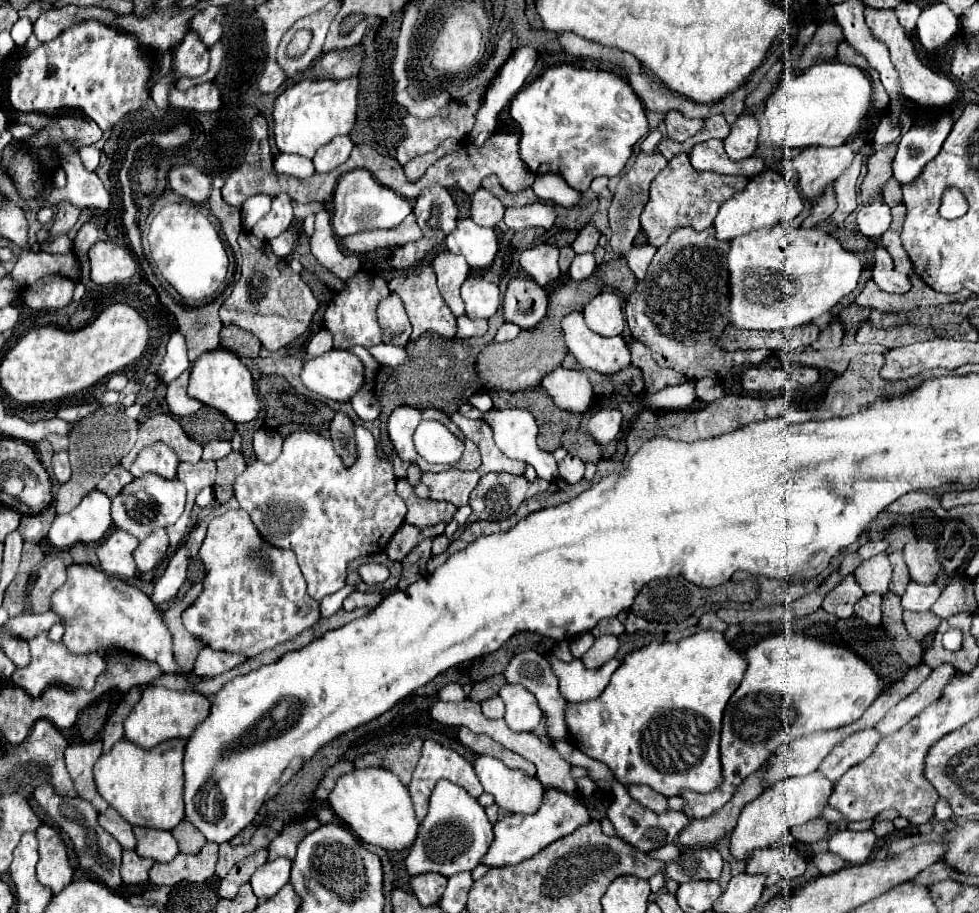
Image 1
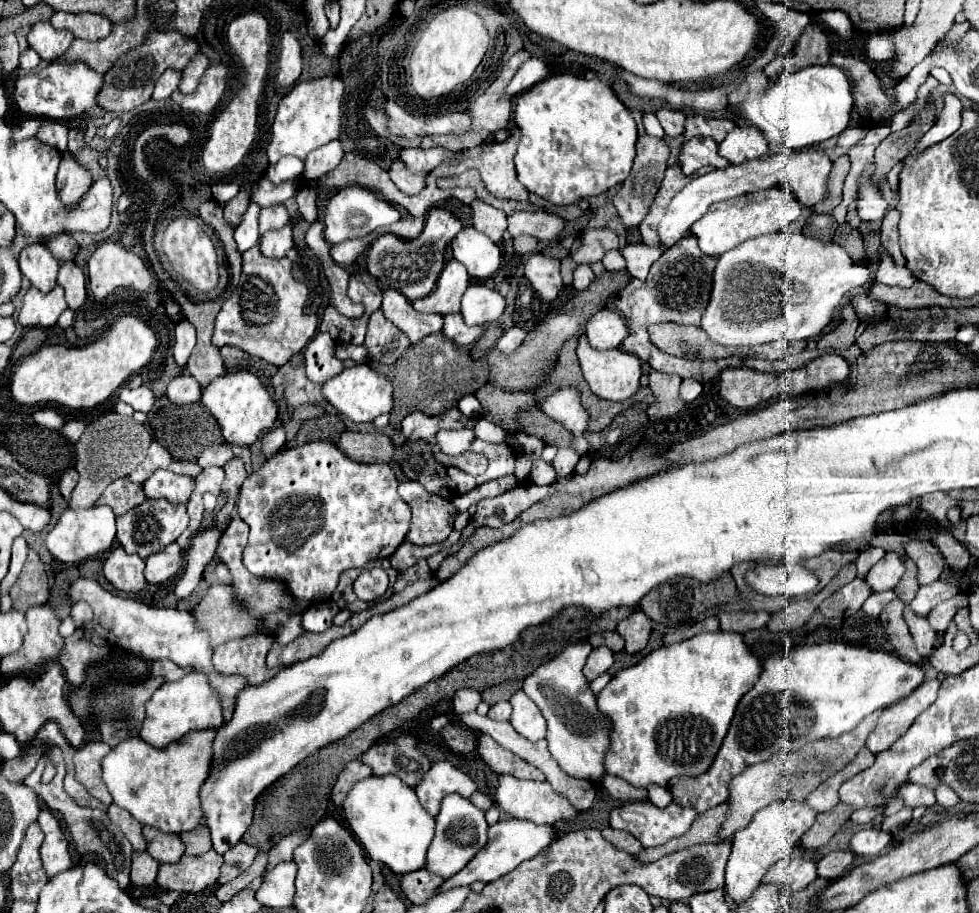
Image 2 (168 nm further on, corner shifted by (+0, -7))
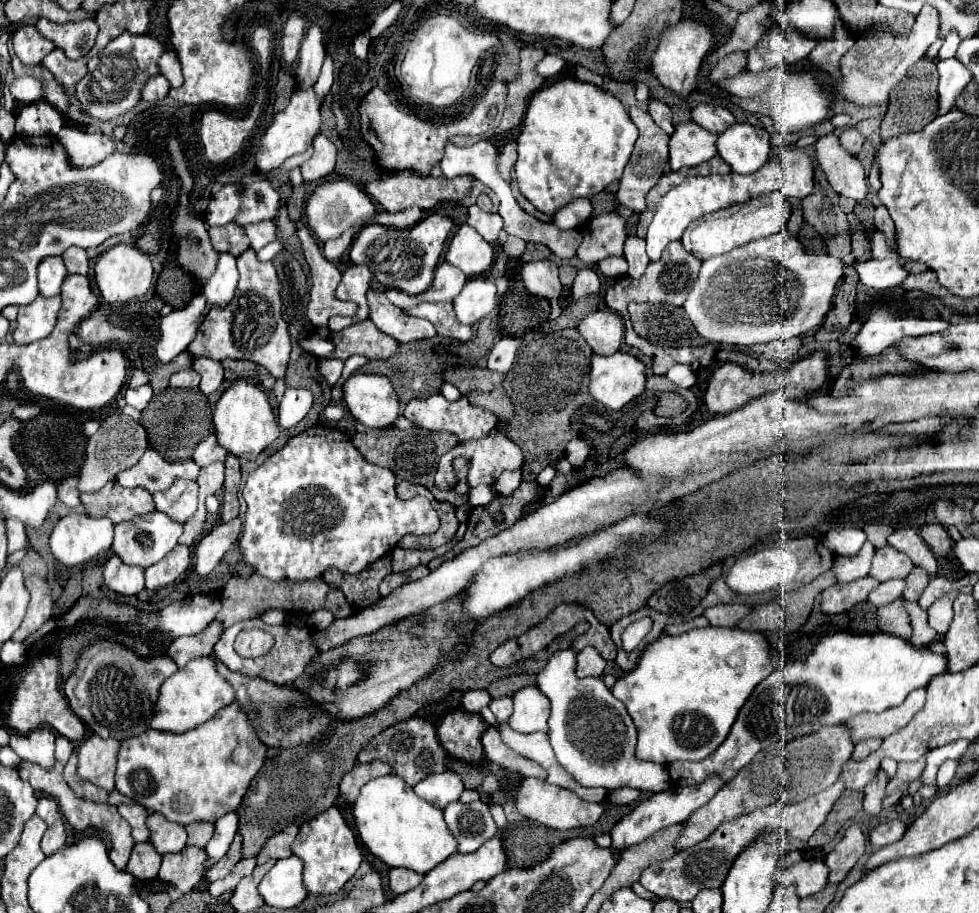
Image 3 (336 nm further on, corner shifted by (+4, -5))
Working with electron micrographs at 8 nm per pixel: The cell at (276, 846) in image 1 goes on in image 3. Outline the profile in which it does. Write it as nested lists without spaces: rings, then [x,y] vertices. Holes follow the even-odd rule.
[[[287,826],[285,830],[273,834],[273,836],[265,842],[263,850],[259,852],[257,862],[259,862],[259,864],[265,864],[265,862],[271,860],[271,858],[279,860],[279,858],[287,858],[287,856],[291,856],[291,854],[293,854],[293,852],[291,852],[291,842],[295,840],[297,830],[299,830],[297,826]]]

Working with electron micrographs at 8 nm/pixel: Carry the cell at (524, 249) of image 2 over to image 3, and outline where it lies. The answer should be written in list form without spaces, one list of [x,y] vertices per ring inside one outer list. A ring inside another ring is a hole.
[[[509,236],[507,242],[503,244],[503,250],[505,250],[507,256],[511,256],[511,258],[519,258],[519,256],[523,254],[523,250],[525,250],[525,242],[523,242],[521,238]]]

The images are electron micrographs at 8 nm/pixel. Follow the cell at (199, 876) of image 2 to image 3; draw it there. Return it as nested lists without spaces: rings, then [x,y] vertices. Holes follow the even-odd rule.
[[[187,846],[177,854],[163,856],[159,878],[171,882],[181,892],[191,892],[193,886],[205,876],[205,866],[203,866],[205,860],[207,860],[205,850]]]

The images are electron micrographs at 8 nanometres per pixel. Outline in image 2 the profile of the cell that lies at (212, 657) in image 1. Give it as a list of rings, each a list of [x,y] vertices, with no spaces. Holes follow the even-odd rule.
[[[249,634],[237,640],[223,642],[215,648],[213,666],[223,674],[245,676],[249,684],[261,684],[273,678],[281,668],[265,668],[265,636]]]

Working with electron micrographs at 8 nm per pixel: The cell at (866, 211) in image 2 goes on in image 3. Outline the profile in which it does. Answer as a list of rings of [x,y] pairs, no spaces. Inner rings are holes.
[[[831,132],[819,136],[815,142],[815,152],[817,152],[819,168],[825,172],[827,182],[837,194],[849,196],[857,202],[867,196],[869,184],[865,170],[853,154],[847,154],[843,150],[837,134]]]

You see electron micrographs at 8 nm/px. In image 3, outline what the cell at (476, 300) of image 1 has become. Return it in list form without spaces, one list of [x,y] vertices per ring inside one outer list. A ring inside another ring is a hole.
[[[469,278],[459,292],[459,296],[453,300],[457,318],[463,324],[477,324],[483,320],[495,306],[497,306],[497,288],[495,282],[489,278]]]

